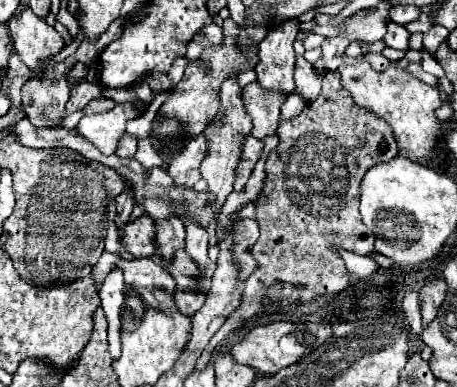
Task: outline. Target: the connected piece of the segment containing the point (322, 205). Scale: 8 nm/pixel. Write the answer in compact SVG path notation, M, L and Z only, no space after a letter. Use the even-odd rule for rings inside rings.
M326 72L324 82L322 82L322 92L318 94L318 98L308 102L300 116L280 122L278 136L280 136L280 144L278 148L270 152L266 160L266 180L258 196L256 218L260 226L260 238L250 250L254 254L254 260L258 262L258 268L250 276L268 276L268 278L250 278L244 282L246 294L242 298L242 306L214 334L214 338L206 346L206 354L198 358L198 366L196 366L198 370L206 366L206 358L210 358L210 350L216 350L234 330L242 328L252 316L262 312L262 302L258 302L262 294L274 294L274 298L278 298L278 290L272 288L272 282L282 280L282 282L292 282L292 284L304 284L306 290L302 294L296 294L292 300L296 298L310 300L322 294L336 294L356 284L358 278L346 272L344 262L338 258L336 252L330 250L330 246L332 244L342 246L358 255L368 255L374 252L374 233L366 230L358 214L358 190L360 190L358 186L370 166L378 162L388 162L398 154L398 146L396 146L390 124L382 120L378 114L366 108L360 108L356 104L350 98L350 94L342 90L338 72Z

